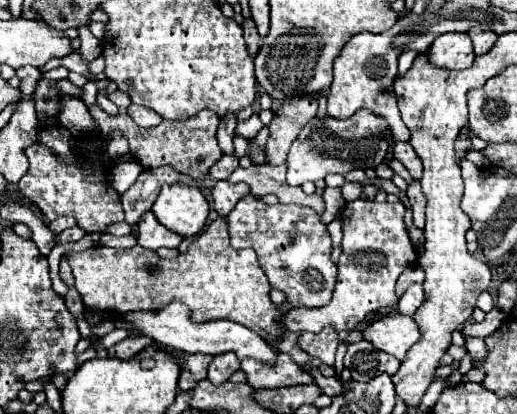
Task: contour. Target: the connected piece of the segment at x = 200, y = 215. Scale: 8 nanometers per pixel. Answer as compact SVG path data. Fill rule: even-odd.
M165 184L151 212L169 230L181 236L195 236L207 222L209 204L195 186Z

